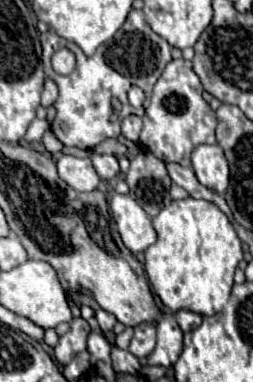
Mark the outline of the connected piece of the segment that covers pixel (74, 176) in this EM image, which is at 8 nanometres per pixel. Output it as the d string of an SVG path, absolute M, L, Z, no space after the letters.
M59 156L57 172L63 182L67 182L77 192L93 192L99 186L99 176L89 158Z

